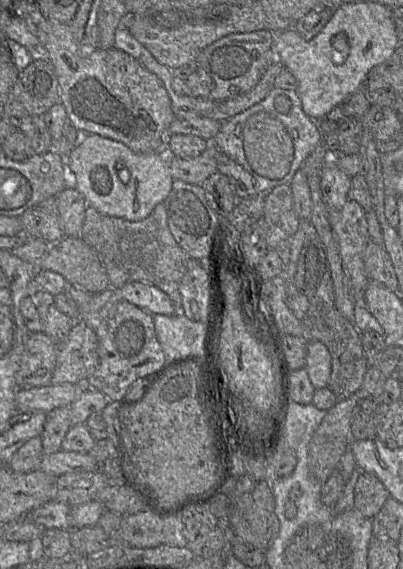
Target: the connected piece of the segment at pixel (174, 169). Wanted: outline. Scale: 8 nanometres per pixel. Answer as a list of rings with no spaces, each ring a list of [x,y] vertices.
[[[209,142],[209,146],[198,157],[183,159],[169,156],[170,172],[173,179],[189,184],[201,185],[210,175],[217,172],[217,147]]]

